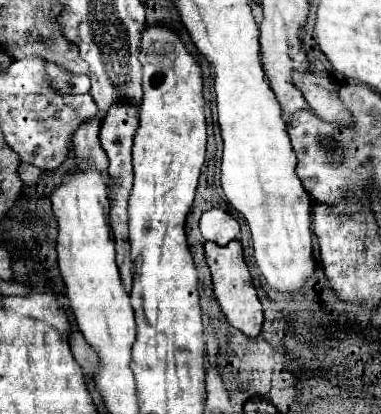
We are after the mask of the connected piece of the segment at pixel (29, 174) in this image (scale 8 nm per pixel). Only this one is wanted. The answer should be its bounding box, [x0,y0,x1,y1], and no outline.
[19,163,45,185]

